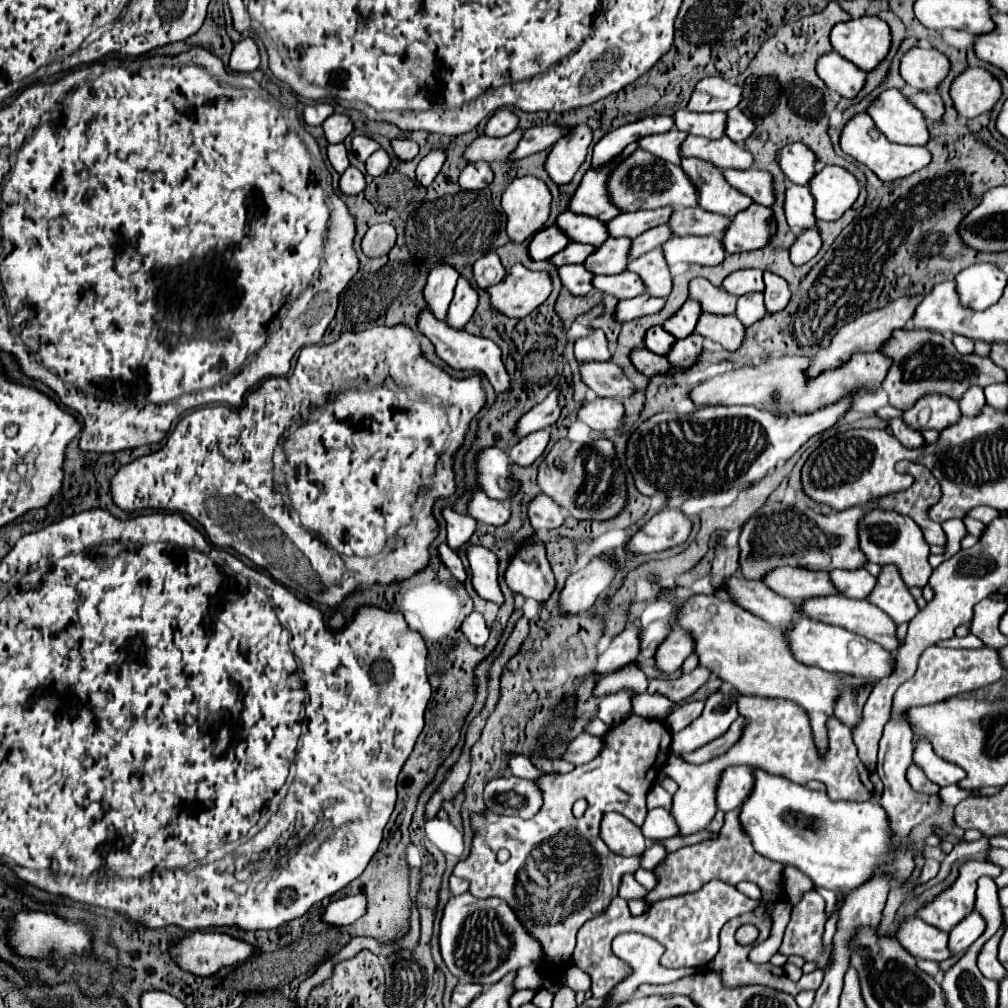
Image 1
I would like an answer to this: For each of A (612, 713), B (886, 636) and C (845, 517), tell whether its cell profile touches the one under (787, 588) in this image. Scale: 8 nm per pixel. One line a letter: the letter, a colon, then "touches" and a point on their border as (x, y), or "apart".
A: apart
B: touches (818, 597)
C: touches (795, 567)

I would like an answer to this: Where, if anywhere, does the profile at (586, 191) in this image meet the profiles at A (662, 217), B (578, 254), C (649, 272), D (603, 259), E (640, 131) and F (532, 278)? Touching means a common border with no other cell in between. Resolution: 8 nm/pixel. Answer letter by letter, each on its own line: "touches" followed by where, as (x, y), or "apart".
A: touches (615, 218)
B: apart
C: apart
D: apart
E: touches (602, 167)
F: apart

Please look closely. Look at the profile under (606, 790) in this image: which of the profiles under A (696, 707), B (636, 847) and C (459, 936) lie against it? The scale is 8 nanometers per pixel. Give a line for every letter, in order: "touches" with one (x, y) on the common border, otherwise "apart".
A: touches (667, 728)
B: touches (604, 841)
C: touches (517, 917)

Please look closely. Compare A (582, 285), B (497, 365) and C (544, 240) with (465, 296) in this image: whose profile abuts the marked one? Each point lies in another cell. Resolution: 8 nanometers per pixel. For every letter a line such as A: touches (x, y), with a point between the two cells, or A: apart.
A: apart
B: touches (452, 326)
C: apart

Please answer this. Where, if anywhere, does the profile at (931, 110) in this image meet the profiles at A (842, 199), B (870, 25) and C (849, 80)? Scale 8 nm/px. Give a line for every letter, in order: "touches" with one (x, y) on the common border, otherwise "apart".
A: apart
B: apart
C: apart

